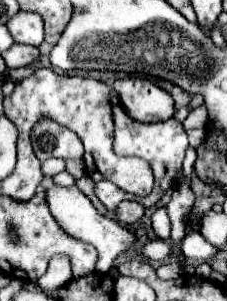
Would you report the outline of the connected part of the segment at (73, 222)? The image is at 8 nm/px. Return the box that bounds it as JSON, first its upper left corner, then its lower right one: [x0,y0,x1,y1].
[42,181,134,273]

